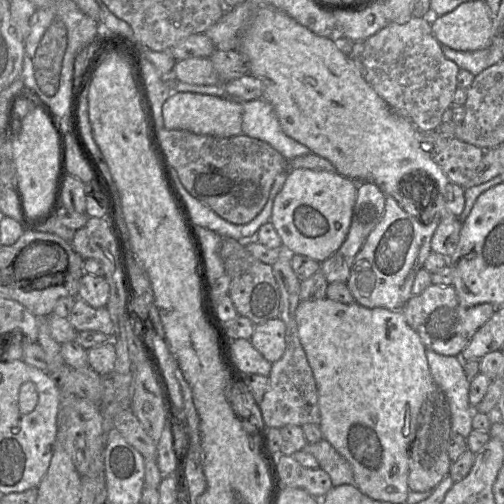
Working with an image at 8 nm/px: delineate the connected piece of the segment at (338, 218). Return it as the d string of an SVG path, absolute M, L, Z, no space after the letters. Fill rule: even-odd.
M307 168L289 169L286 182L275 198L271 222L282 239L282 249L320 263L331 257L349 233L357 199L358 182L336 172Z

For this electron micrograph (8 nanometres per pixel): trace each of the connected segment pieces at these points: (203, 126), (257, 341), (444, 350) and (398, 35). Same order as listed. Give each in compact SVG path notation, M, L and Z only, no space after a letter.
M192 92L171 93L162 107L164 127L200 135L233 137L242 134L243 108L240 103L217 96Z
M281 318L269 319L255 325L249 340L267 361L274 363L286 349L286 325Z
M430 284L421 294L413 295L401 309L406 322L420 336L426 349L445 356L460 356L475 332L492 317L495 310L496 307L490 303L463 307L452 285L435 284Z
M412 17L405 24L390 22L375 35L345 49L362 77L397 113L408 118L420 131L435 131L443 113L453 106L460 68L443 53L429 22Z

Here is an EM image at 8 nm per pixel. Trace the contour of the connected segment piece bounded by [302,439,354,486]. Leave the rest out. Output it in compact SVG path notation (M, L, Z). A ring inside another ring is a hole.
M326 440L317 443L307 443L302 451L312 454L329 476L332 486L354 484L354 476L348 461L342 457Z

